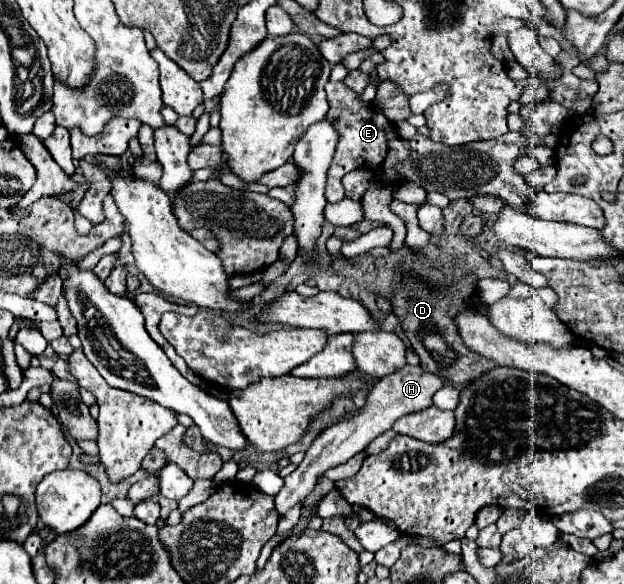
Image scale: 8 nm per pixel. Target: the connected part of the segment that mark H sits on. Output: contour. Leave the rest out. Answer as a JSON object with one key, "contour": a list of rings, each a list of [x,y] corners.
{"contour":[[[405,365],[397,373],[391,373],[389,377],[379,379],[371,387],[371,393],[369,393],[365,405],[359,409],[359,413],[355,417],[345,419],[345,421],[329,427],[327,431],[323,431],[315,439],[311,449],[307,451],[307,455],[305,455],[303,463],[297,467],[297,471],[291,473],[289,477],[285,477],[285,485],[281,489],[281,493],[275,497],[277,513],[285,515],[293,505],[303,501],[313,491],[313,487],[315,487],[317,479],[323,475],[323,471],[327,471],[335,465],[341,465],[341,463],[349,461],[353,455],[365,451],[365,447],[377,435],[389,431],[397,419],[401,419],[403,415],[417,413],[417,411],[423,411],[423,409],[431,407],[433,405],[433,395],[445,383],[447,383],[445,377],[439,377],[435,373],[429,373],[429,371],[423,371],[421,367],[411,367],[411,365]]]}

